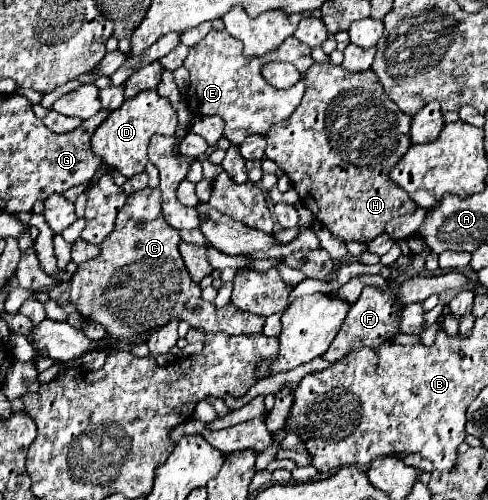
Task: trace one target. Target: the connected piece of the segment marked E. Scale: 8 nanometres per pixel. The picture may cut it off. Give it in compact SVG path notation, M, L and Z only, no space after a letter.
M211 30L199 44L189 50L189 56L185 58L185 68L191 74L187 90L189 108L195 114L221 116L225 120L223 136L229 138L231 144L241 144L251 134L267 134L273 124L287 120L295 112L305 92L303 82L297 82L289 90L273 88L263 78L263 66L269 62L289 62L301 74L305 74L305 70L315 60L311 58L311 48L301 44L295 36L287 38L275 52L269 52L269 56L245 58L241 52L241 40L229 36L227 32Z

